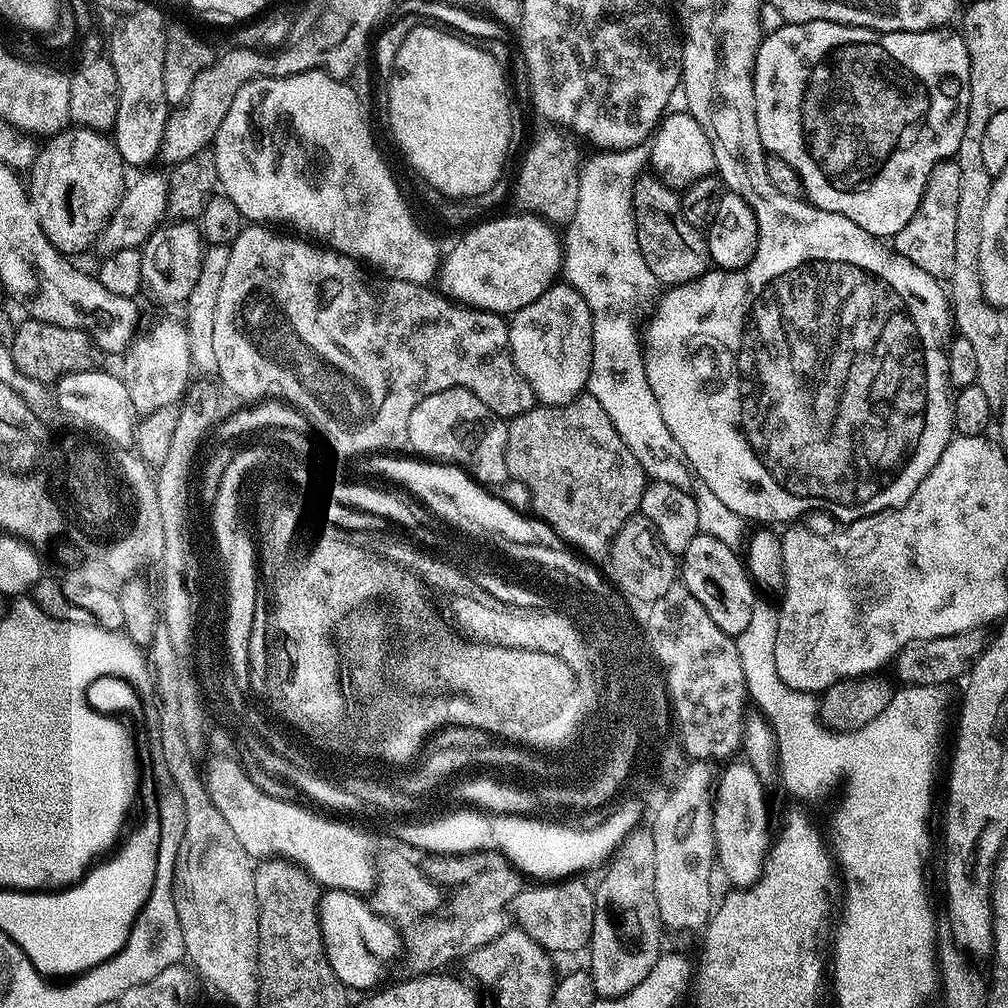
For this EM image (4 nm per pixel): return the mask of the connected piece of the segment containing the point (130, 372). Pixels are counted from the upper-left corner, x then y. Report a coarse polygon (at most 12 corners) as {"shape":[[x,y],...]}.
{"shape":[[164,320],[123,353],[143,418],[176,404],[193,371],[183,323]]}

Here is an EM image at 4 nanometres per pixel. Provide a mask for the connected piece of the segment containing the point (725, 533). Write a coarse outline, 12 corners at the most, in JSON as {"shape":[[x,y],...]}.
{"shape":[[562,244],[592,315],[587,395],[649,481],[690,493],[700,532],[739,549],[744,517],[688,465],[646,382],[632,311],[638,244]]}

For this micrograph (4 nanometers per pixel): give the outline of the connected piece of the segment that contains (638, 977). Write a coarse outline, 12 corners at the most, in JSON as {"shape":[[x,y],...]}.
{"shape":[[654,868],[594,894],[597,997],[630,994],[666,935]]}

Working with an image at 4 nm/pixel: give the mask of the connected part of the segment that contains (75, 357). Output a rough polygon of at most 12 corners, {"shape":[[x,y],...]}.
{"shape":[[19,321],[18,370],[47,386],[91,372],[98,349],[77,328]]}

